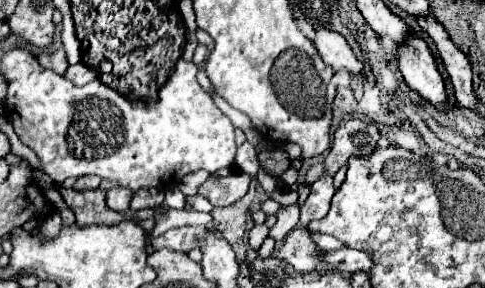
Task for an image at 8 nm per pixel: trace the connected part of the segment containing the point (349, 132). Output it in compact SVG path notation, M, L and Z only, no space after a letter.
M347 120L341 122L335 136L329 156L325 160L325 174L335 174L341 166L347 164L349 156L367 156L375 150L379 140L379 130L373 122Z

